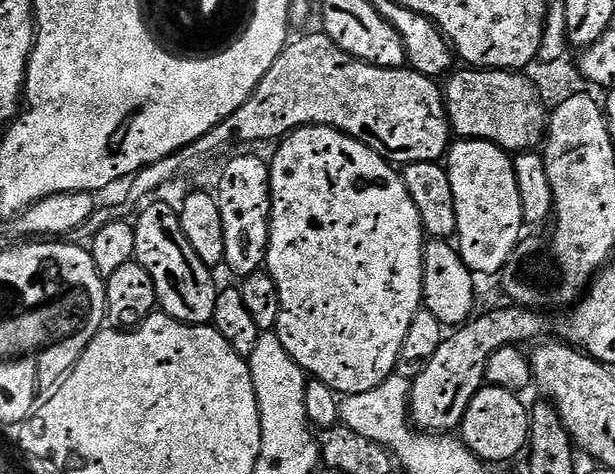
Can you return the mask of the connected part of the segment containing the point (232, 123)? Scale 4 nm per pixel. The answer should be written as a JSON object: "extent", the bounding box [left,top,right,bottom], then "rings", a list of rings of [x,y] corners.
{"extent":[128,32,450,203],"rings":[[[323,32],[308,34],[305,38],[289,41],[284,51],[274,60],[270,72],[262,76],[262,80],[254,88],[254,92],[226,120],[222,120],[206,136],[198,136],[182,149],[175,150],[170,156],[142,168],[132,175],[128,190],[128,198],[132,202],[143,203],[147,194],[168,186],[179,180],[183,174],[190,174],[200,169],[210,158],[216,157],[223,150],[236,146],[239,142],[272,142],[283,139],[300,126],[329,126],[341,130],[352,138],[366,144],[374,152],[387,158],[393,164],[410,162],[440,162],[450,149],[450,127],[448,125],[448,109],[444,107],[444,95],[441,87],[411,68],[378,68],[369,62],[350,60],[350,55],[335,46]]]}

